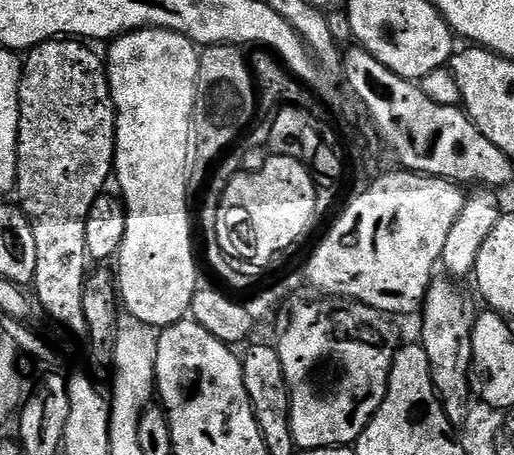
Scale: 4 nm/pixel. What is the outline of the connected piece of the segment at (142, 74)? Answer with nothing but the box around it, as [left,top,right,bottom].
[106,28,200,330]

